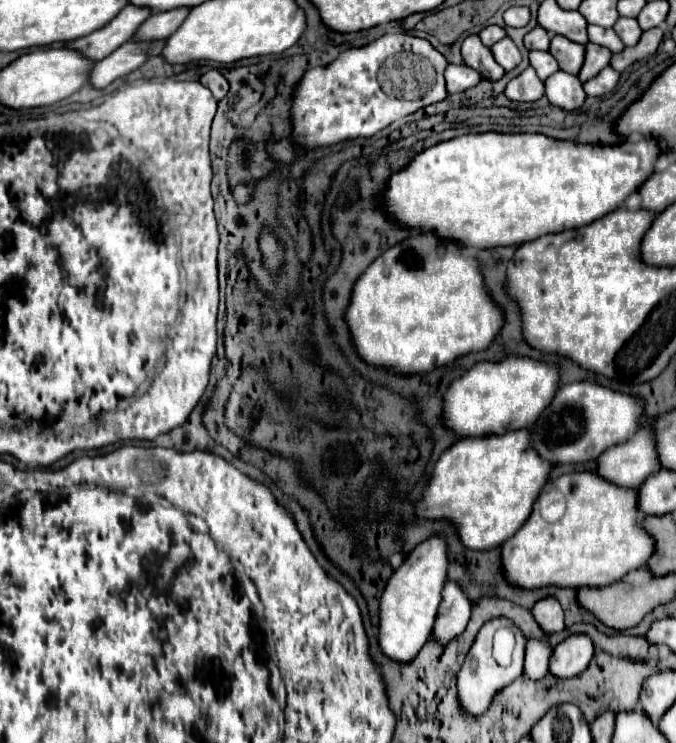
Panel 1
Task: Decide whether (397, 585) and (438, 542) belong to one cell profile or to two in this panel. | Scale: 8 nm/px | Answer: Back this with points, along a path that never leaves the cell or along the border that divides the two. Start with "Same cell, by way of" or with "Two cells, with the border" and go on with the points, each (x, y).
Same cell, by way of (401, 589), (413, 583)

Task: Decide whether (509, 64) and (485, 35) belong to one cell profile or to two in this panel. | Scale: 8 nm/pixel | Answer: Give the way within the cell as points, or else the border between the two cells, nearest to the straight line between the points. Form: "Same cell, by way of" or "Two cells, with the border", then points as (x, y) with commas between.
Two cells, with the border (490, 48), (494, 44), (496, 44), (496, 42), (499, 42), (500, 40), (503, 40), (506, 37)

